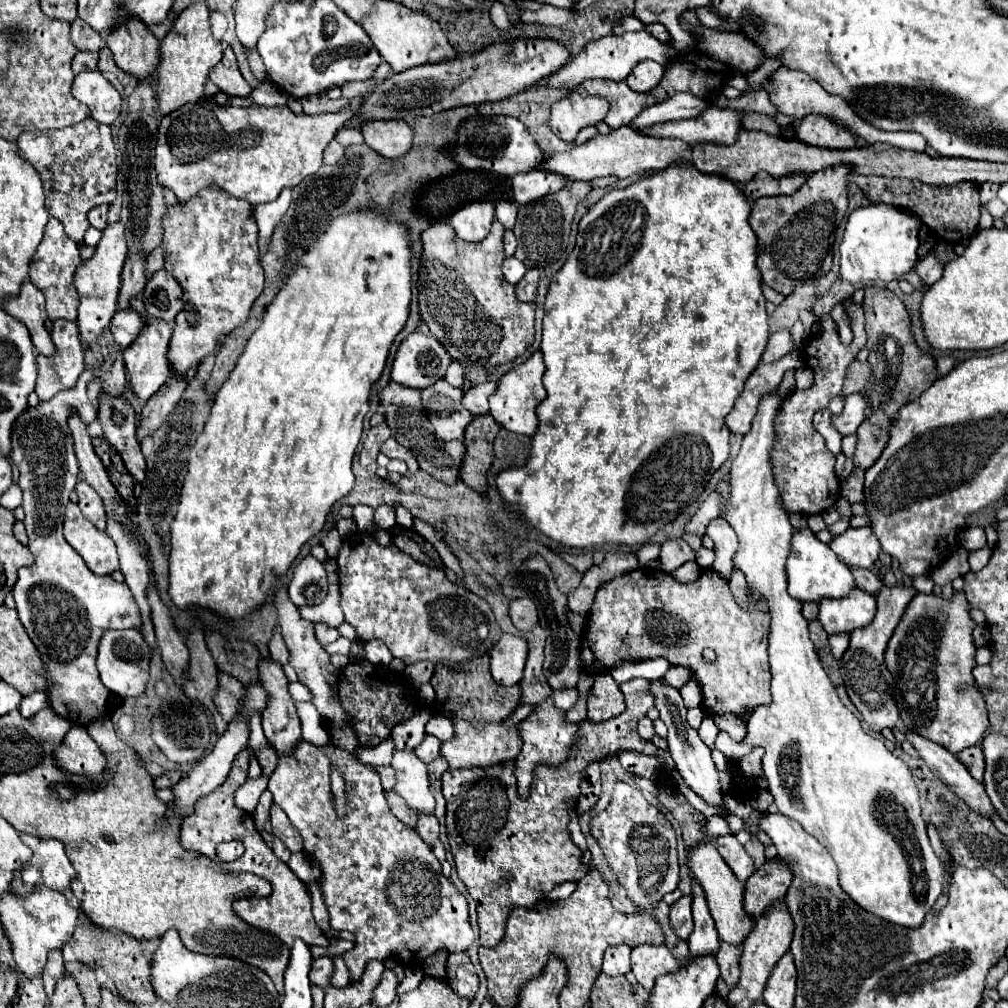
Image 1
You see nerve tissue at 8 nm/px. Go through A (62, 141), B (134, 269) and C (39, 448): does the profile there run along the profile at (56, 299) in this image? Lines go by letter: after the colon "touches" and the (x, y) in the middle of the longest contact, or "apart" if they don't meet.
A: touches (63, 228)
B: apart
C: apart

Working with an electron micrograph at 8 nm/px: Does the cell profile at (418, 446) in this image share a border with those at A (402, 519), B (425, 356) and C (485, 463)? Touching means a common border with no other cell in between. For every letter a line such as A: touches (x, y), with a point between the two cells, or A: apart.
A: apart
B: touches (404, 385)
C: touches (463, 458)

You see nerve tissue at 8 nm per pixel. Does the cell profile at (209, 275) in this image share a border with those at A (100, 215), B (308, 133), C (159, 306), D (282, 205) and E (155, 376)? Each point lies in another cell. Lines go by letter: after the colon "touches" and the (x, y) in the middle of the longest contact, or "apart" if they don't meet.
A: apart
B: touches (221, 189)
C: touches (181, 291)
D: touches (256, 224)
E: touches (168, 349)

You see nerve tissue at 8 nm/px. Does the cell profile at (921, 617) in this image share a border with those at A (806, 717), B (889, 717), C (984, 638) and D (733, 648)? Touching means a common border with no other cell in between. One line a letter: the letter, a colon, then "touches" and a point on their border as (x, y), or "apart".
A: apart
B: touches (886, 665)
C: touches (973, 637)
D: apart

